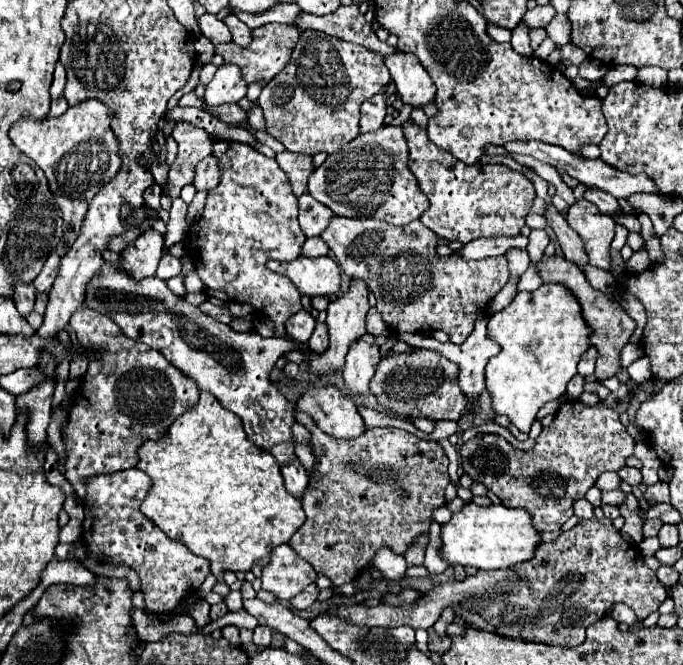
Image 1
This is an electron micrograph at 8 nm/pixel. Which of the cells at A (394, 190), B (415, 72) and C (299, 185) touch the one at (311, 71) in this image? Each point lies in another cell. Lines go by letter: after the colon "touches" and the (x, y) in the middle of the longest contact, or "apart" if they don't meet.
A: touches (344, 145)
B: touches (387, 68)
C: touches (299, 152)

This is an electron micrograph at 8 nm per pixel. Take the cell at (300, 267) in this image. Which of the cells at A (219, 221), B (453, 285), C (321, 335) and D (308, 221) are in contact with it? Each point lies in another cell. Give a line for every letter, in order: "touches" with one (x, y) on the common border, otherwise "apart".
A: touches (281, 274)
B: touches (338, 265)
C: apart
D: apart

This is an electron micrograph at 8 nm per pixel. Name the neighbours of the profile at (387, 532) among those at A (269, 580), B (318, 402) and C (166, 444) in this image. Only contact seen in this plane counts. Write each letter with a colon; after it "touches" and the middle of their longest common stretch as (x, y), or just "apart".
A: touches (302, 557)
B: touches (324, 431)
C: touches (302, 523)

